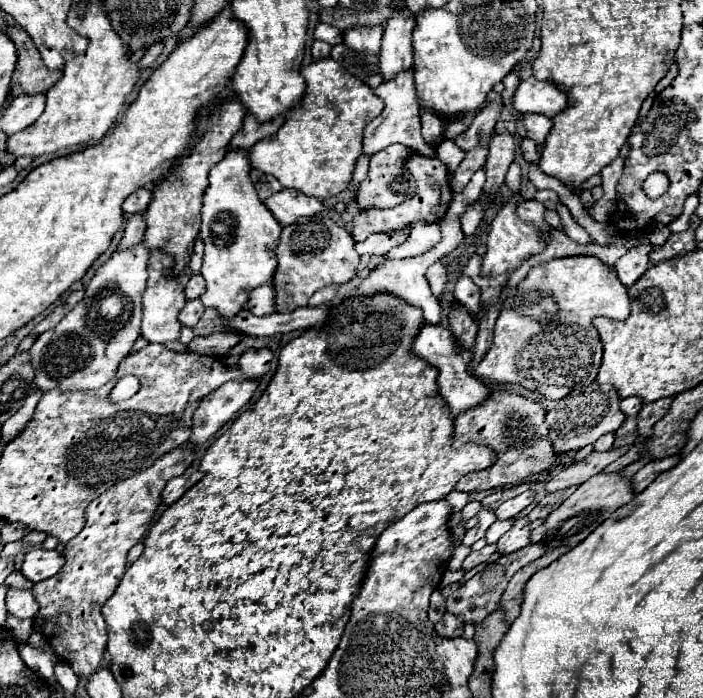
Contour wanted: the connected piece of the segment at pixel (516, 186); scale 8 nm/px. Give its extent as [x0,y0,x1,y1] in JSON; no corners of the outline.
[505,162,521,193]

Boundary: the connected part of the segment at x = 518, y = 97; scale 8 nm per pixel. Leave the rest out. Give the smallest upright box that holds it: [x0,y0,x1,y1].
[513,77,567,117]

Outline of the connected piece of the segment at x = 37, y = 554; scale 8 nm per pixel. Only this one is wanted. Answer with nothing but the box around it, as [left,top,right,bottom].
[21,547,63,583]

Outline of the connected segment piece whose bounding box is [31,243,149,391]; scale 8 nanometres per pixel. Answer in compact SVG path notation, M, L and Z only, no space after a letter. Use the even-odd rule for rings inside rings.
M141 243L125 251L115 251L89 281L85 299L59 325L39 335L31 347L37 389L97 389L115 377L119 363L141 335L141 293L147 283L147 257L149 249Z

